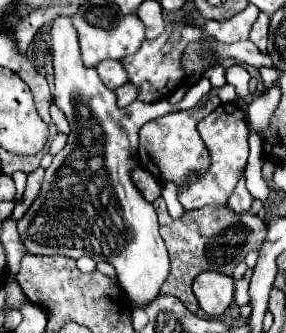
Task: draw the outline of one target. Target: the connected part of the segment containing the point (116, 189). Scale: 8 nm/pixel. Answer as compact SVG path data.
M56 17L52 23L52 55L54 55L54 103L60 107L60 111L66 115L72 131L68 133L66 147L54 155L52 165L46 169L42 189L32 203L32 207L26 211L22 219L18 219L18 233L22 239L22 245L26 247L26 253L30 255L64 255L70 259L80 259L82 255L92 257L94 261L108 261L116 267L118 281L124 287L124 291L130 295L130 299L144 307L150 303L162 287L162 281L170 273L170 259L164 247L164 241L158 231L158 217L142 193L138 191L136 183L132 181L132 171L138 167L138 131L144 123L160 117L162 113L170 111L187 110L194 107L204 95L211 90L208 79L201 78L197 84L190 87L184 99L176 105L170 105L168 101L156 101L156 103L142 103L134 101L122 109L116 105L116 93L108 89L98 73L88 73L88 67L84 67L80 59L80 47L76 29L72 27L72 21L68 17Z

